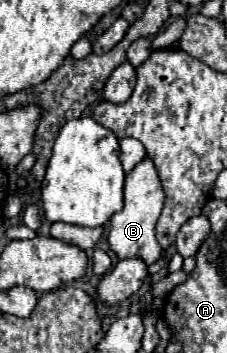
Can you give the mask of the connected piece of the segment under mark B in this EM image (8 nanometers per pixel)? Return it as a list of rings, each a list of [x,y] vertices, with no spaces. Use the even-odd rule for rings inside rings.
[[[144,157],[128,175],[126,175],[126,187],[124,187],[124,207],[122,211],[114,213],[110,219],[110,233],[108,243],[110,249],[116,251],[120,259],[130,259],[132,255],[144,259],[148,265],[152,265],[160,253],[162,247],[156,241],[154,225],[160,217],[160,211],[164,207],[164,189],[158,177],[158,171],[154,167],[154,161],[150,157]]]

